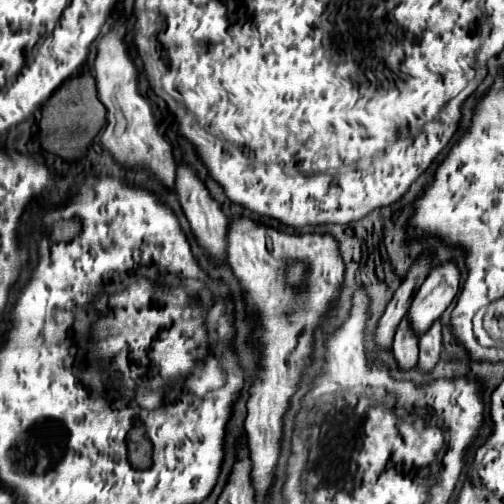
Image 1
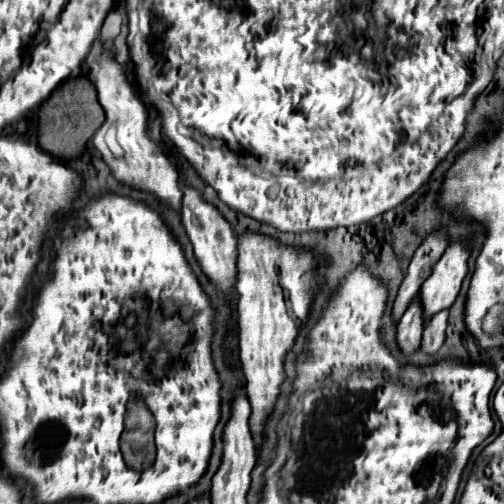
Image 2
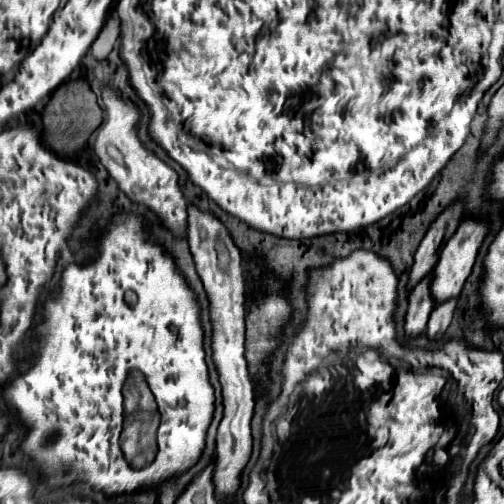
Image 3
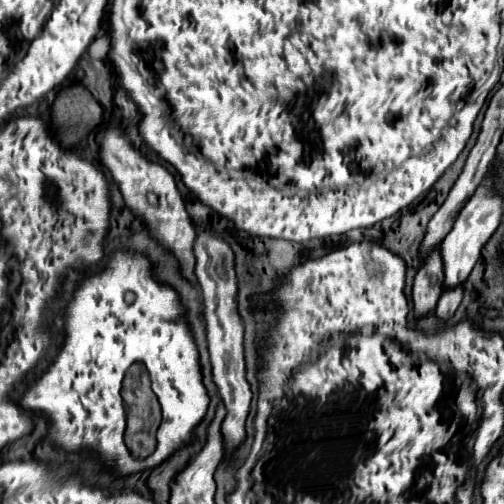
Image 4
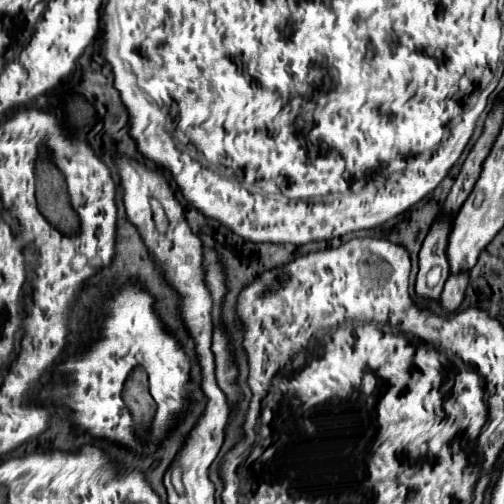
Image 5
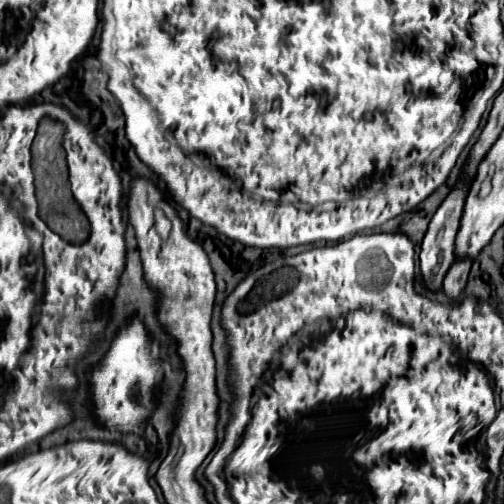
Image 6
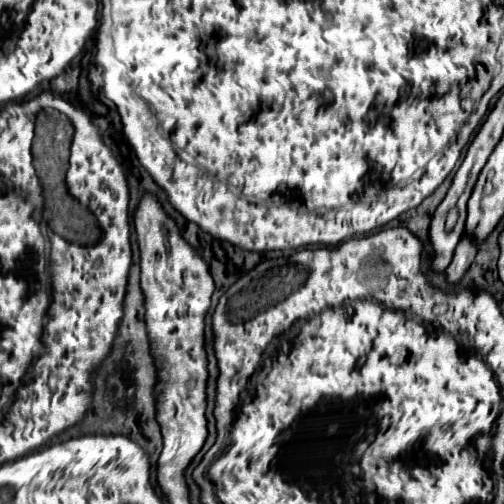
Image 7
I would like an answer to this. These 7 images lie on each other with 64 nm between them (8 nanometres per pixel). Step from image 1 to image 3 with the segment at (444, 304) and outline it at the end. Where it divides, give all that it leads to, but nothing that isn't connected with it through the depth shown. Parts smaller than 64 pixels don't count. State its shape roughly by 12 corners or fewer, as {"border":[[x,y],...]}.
{"border":[[464,220],[444,244],[430,294],[434,306],[458,298],[486,224]]}

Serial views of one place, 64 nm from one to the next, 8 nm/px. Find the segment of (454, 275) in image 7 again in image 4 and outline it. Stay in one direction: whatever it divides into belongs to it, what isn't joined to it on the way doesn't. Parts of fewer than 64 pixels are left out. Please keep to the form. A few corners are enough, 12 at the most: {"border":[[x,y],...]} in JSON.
{"border":[[462,286],[442,292],[434,310],[440,322],[452,318]]}

